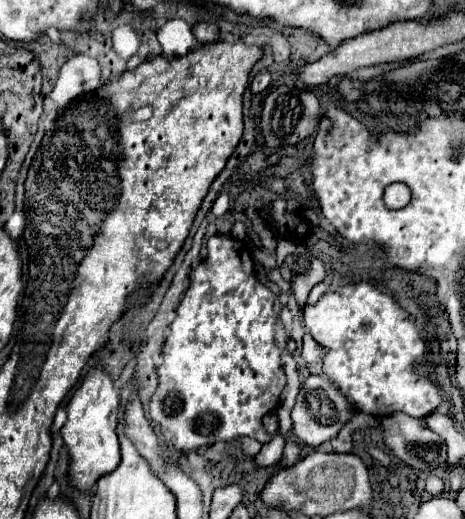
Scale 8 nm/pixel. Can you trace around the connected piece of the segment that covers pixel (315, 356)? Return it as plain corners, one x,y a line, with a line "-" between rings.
310,332
304,334
302,338
304,346
302,346
302,358
310,364
310,362
322,362
324,358
324,348
320,344
316,344
316,340
310,336

